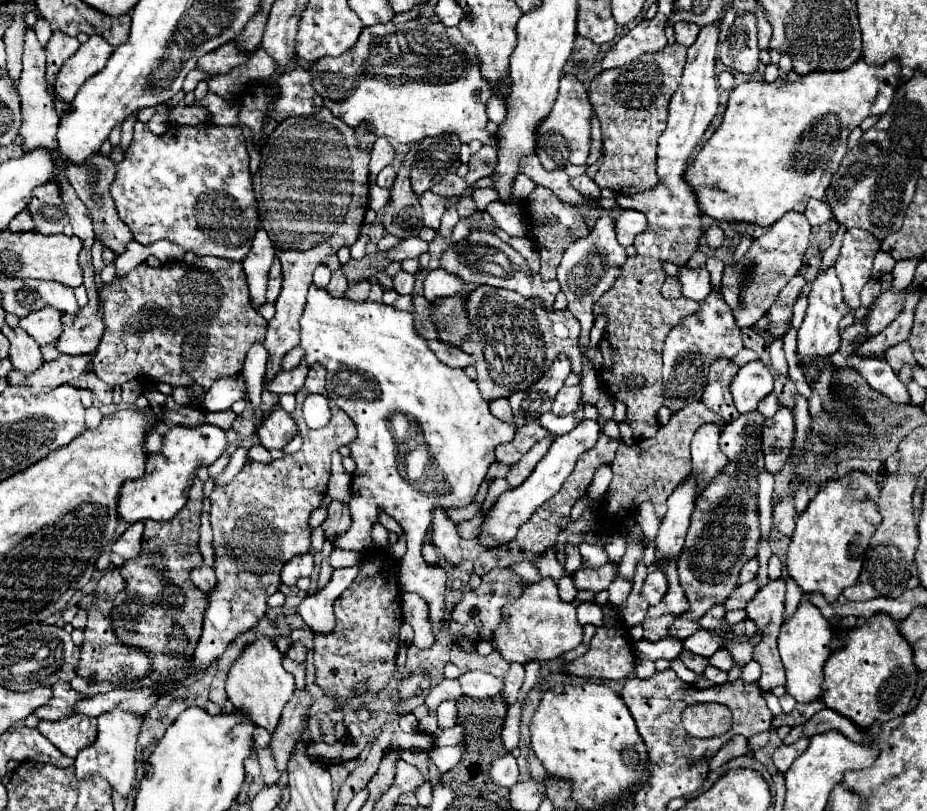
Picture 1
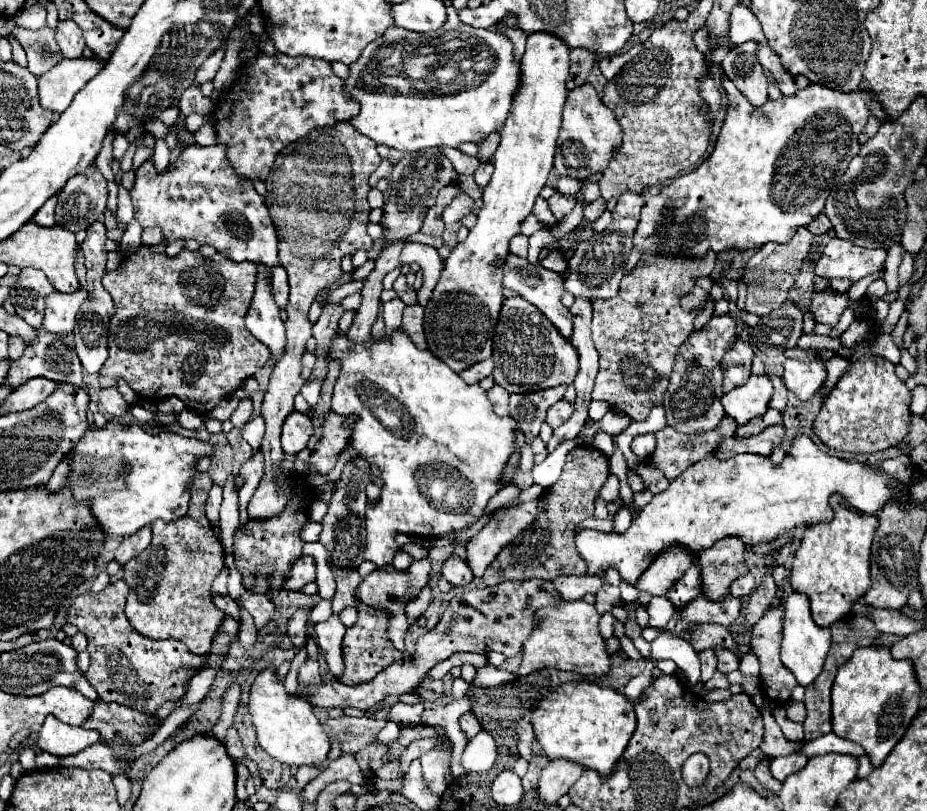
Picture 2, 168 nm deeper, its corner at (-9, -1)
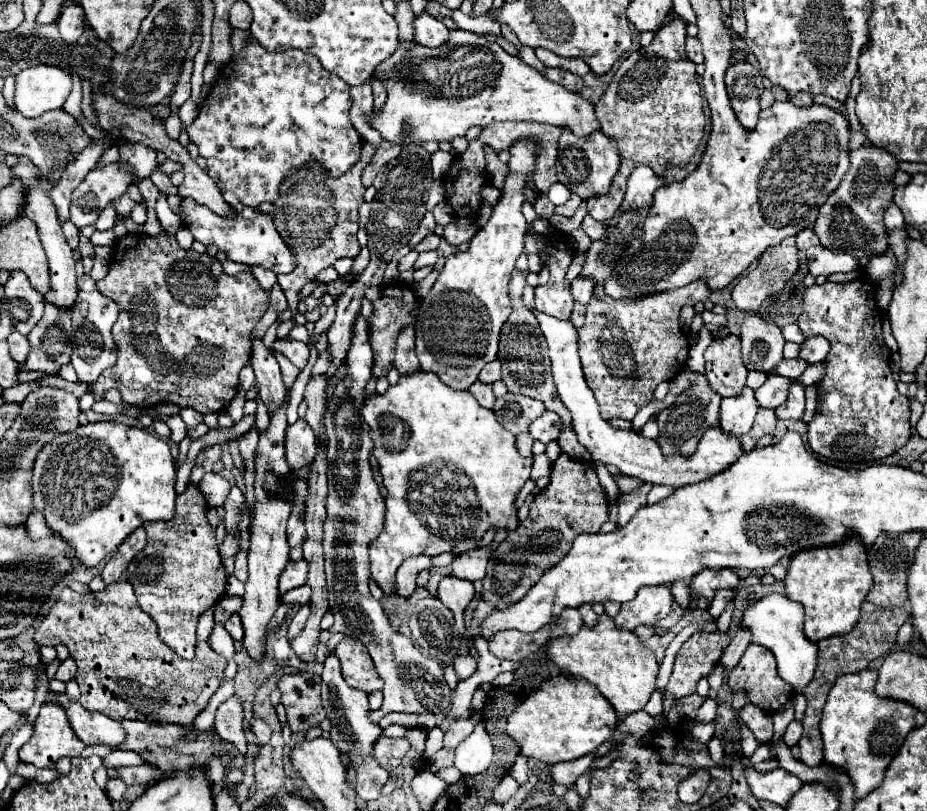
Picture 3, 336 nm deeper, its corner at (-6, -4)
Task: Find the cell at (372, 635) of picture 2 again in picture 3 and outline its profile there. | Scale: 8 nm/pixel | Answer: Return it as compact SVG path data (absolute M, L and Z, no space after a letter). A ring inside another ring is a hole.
M342 639L336 647L336 657L340 659L342 677L350 687L366 693L382 689L382 679L376 673L366 647L360 641Z

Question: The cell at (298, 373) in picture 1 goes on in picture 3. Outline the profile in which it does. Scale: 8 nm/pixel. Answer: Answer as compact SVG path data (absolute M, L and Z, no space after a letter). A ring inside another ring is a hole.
M292 337L276 339L276 341L274 341L274 351L286 355L286 357L288 357L296 367L300 367L300 369L304 369L306 363L308 363L308 347L306 347L306 343L296 341L296 339L292 339Z

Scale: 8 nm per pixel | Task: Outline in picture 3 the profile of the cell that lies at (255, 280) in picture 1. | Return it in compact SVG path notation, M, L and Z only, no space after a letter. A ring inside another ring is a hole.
M262 339L252 341L252 369L256 373L260 385L260 399L268 407L280 407L286 399L286 389L282 383L282 373L278 367L276 357L262 345Z

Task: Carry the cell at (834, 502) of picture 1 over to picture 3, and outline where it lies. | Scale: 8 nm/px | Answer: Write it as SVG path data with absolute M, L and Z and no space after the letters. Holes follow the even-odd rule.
M852 537L842 545L800 551L790 561L784 583L786 597L802 603L806 609L806 639L816 643L824 637L846 635L858 623L860 603L866 599L872 587L866 549L858 537Z

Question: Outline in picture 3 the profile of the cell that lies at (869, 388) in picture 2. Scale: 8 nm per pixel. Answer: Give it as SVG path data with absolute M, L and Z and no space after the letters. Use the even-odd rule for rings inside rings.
M858 275L850 283L830 283L812 285L804 291L802 315L796 325L802 329L804 337L822 335L830 341L830 353L824 359L826 373L816 383L818 407L814 419L808 423L808 445L814 453L846 463L868 463L896 453L910 439L910 399L902 397L892 379L888 367L890 355L882 337L884 313L876 305L876 283L866 275Z

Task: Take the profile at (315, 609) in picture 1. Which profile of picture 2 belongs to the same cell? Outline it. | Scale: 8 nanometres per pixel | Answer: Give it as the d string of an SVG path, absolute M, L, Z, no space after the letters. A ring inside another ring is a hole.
M331 614L329 620L315 624L317 644L325 654L329 670L335 678L343 672L343 658L341 658L341 640L345 636L345 626L337 614Z

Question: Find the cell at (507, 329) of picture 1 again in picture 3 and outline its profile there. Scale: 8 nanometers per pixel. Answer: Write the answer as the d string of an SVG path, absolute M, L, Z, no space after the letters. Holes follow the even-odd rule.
M516 307L512 311L512 315L508 317L508 321L502 327L498 357L500 357L500 363L502 363L502 381L506 383L508 391L518 393L518 395L526 395L526 397L532 397L532 399L540 399L548 411L558 413L564 421L562 435L558 437L558 445L568 455L576 455L584 463L592 463L592 457L588 455L588 451L584 451L584 447L576 439L576 433L572 431L572 423L570 423L572 415L568 415L568 409L564 407L564 403L560 403L560 397L556 395L556 387L554 387L554 381L552 381L552 367L550 367L548 355L546 355L546 343L544 343L544 337L540 333L538 319L534 317L534 313L530 309Z

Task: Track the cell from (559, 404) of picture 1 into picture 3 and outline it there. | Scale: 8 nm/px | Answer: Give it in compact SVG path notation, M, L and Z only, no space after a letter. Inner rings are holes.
M544 411L544 415L540 415L538 419L534 419L530 423L530 429L528 431L530 431L530 435L536 441L548 445L550 441L556 441L558 439L560 427L562 427L562 419L556 413L552 413L552 411Z

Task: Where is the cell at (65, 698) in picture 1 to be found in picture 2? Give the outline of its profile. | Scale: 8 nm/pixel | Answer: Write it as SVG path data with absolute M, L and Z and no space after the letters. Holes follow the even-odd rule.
M95 700L95 708L87 718L85 728L97 728L103 740L111 740L115 732L121 732L129 742L139 744L147 732L145 726L155 724L155 720L143 712L135 712L135 708L125 708L121 704L103 704L103 700Z

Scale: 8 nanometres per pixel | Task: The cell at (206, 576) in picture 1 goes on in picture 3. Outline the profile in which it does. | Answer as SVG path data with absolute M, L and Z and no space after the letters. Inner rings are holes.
M232 615L232 617L224 623L224 627L226 627L226 631L230 633L230 637L232 637L234 641L242 641L244 629L242 629L242 621L240 621L238 615Z

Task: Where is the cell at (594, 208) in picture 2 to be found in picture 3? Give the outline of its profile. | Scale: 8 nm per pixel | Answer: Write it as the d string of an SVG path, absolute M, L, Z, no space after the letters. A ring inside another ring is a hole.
M590 215L584 217L582 227L584 227L584 233L586 233L592 241L602 239L602 235L606 233L606 223L604 223L604 221L596 221L596 219L592 219Z

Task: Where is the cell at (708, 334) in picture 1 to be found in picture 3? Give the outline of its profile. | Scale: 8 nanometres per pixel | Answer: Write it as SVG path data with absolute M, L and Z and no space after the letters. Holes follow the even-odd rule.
M684 369L690 379L692 379L692 387L682 393L676 403L668 409L668 417L662 417L662 413L658 415L658 425L660 425L660 437L658 437L658 445L660 449L664 449L664 455L682 455L688 457L696 451L696 445L700 441L700 437L704 435L704 431L714 425L718 421L720 415L720 395L716 395L710 385L706 375L700 373L692 373L690 369Z

